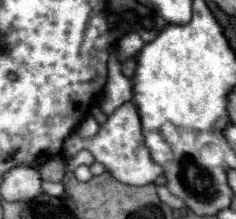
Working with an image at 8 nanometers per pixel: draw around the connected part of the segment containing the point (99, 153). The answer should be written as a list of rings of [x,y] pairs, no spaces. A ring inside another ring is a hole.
[[[131,101],[123,103],[119,109],[115,109],[107,117],[107,121],[103,125],[99,125],[99,131],[93,137],[79,137],[79,133],[73,131],[63,143],[63,155],[65,157],[67,157],[67,153],[69,153],[69,157],[73,157],[75,153],[79,153],[83,149],[89,149],[93,153],[95,161],[103,163],[105,169],[117,181],[127,183],[127,185],[143,187],[143,185],[155,183],[163,175],[163,167],[151,159],[151,153],[143,141],[143,133],[141,133],[141,125],[139,125],[139,113],[135,113],[135,105],[131,105]]]

